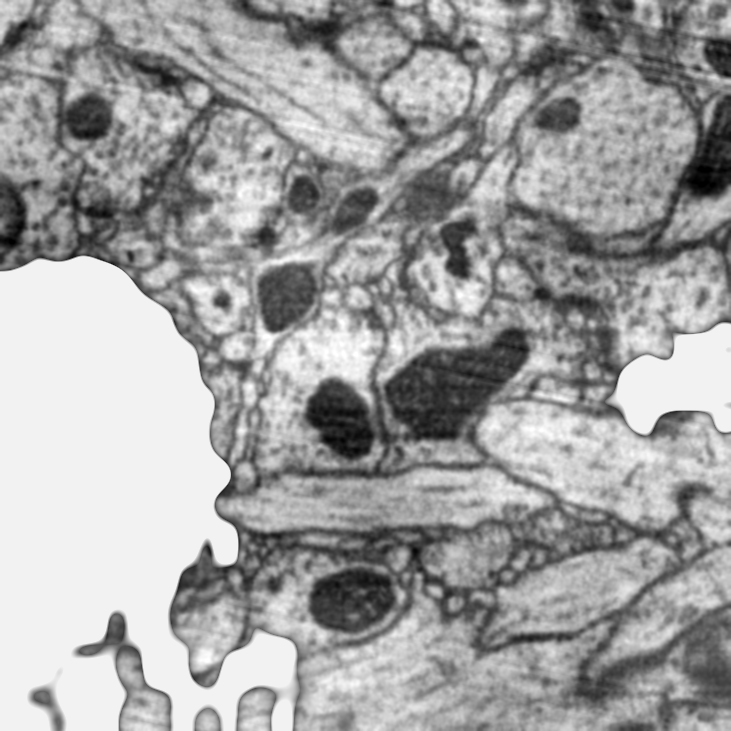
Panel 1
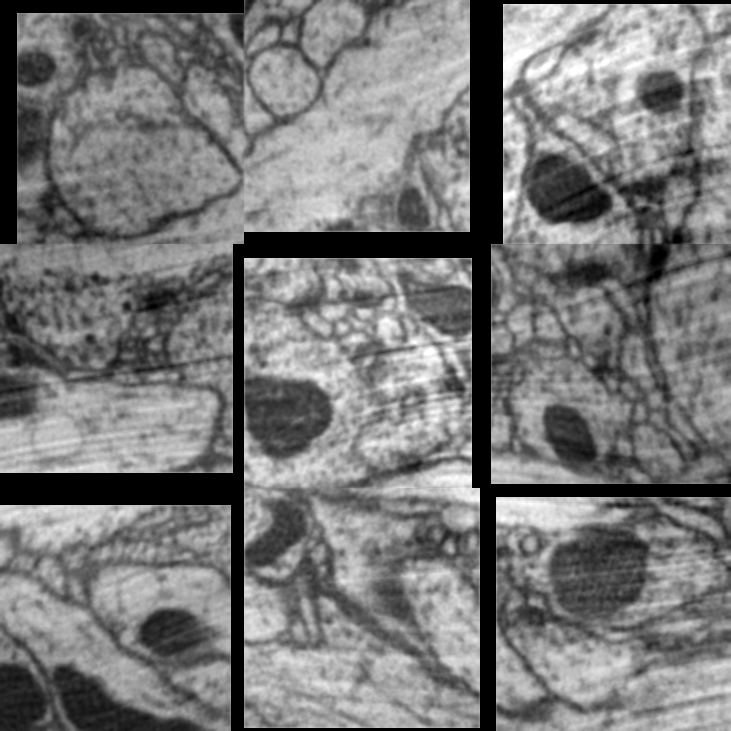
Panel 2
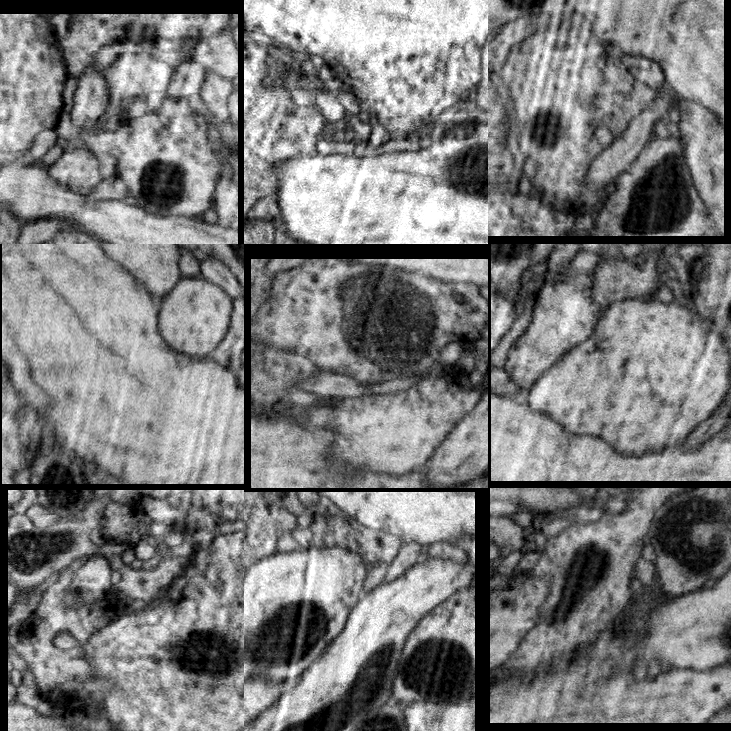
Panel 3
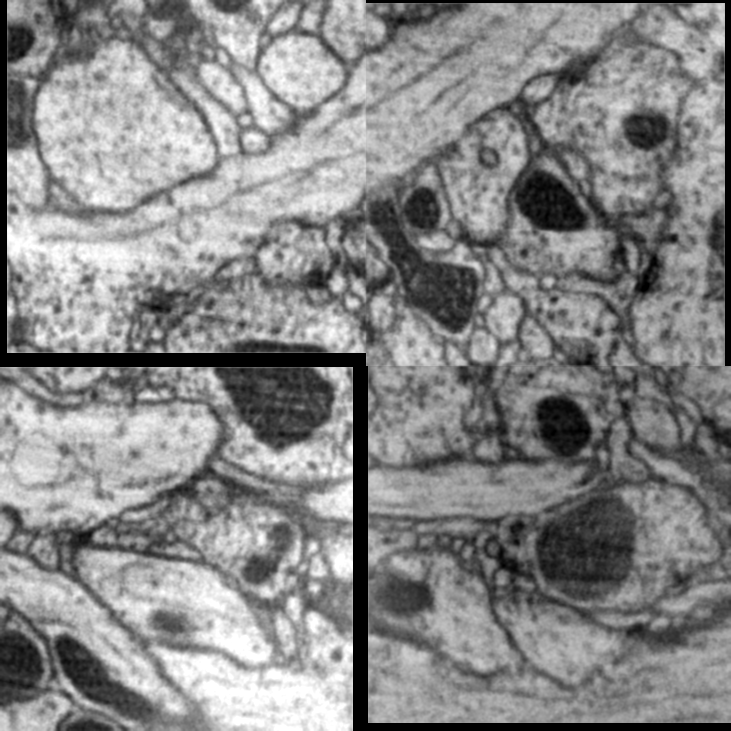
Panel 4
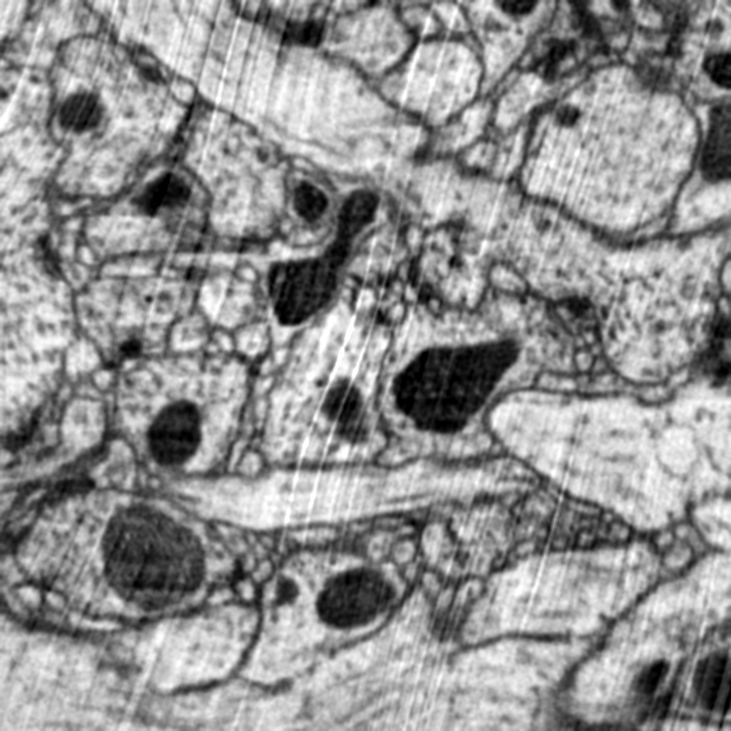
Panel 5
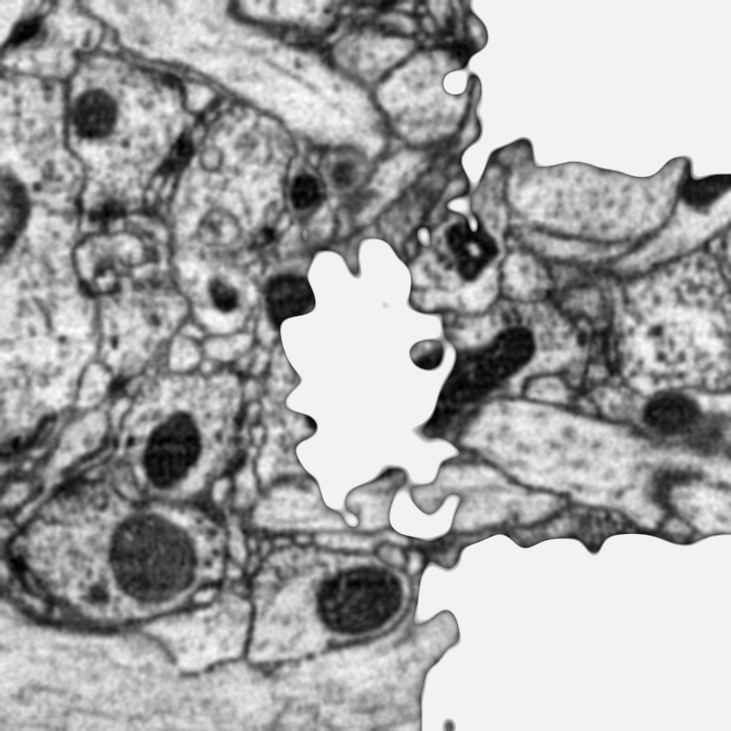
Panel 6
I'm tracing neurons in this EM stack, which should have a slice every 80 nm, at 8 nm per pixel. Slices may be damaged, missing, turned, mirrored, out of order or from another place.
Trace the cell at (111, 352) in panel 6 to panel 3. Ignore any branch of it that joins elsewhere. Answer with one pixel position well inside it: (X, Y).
(137, 74)

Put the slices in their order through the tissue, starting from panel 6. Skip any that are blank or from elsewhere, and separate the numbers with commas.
6, 1, 5, 4, 2, 3

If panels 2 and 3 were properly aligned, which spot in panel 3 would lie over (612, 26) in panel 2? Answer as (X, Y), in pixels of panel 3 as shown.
(589, 53)

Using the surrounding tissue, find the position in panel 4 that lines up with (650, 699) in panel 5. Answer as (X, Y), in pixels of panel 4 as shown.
(72, 680)

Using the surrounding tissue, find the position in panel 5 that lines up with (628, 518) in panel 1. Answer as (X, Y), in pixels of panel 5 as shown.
(627, 514)

